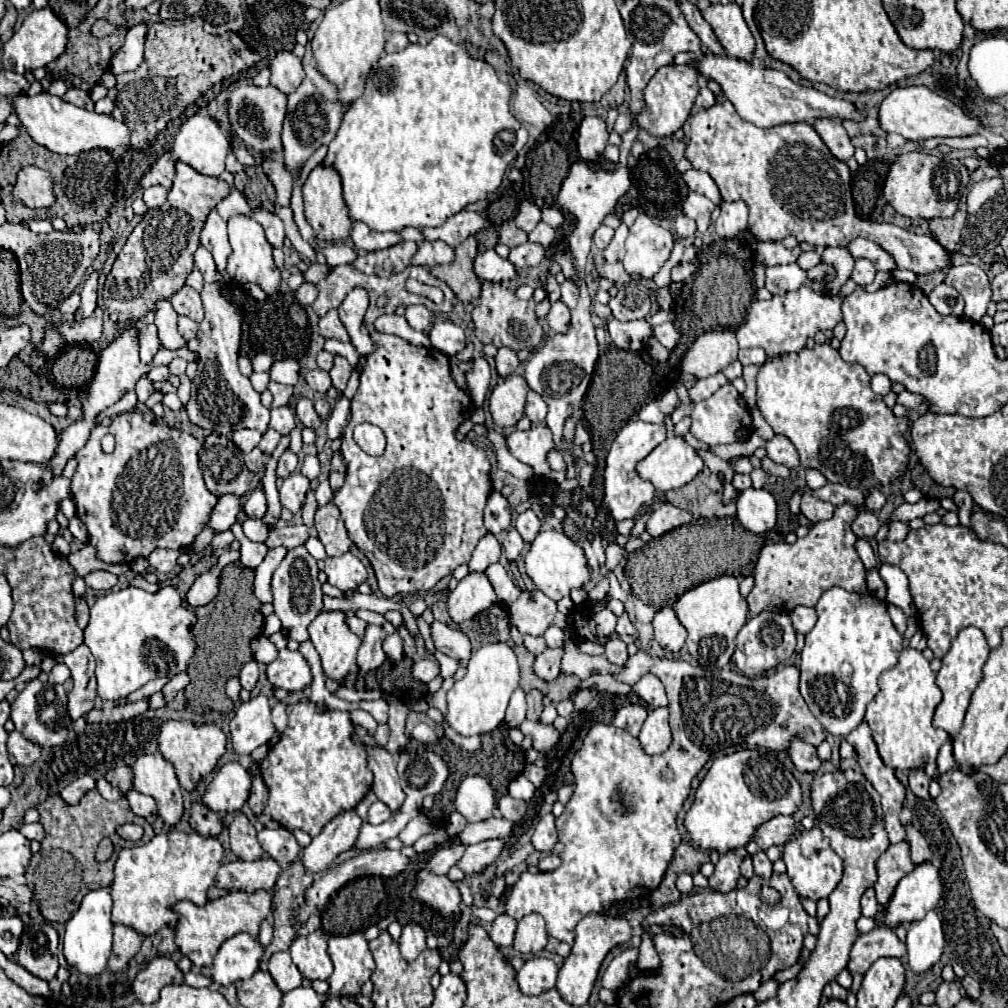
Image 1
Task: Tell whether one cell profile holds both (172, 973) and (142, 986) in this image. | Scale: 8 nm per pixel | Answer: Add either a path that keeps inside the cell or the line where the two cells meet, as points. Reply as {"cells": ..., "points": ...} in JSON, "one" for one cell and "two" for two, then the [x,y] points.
{"cells":"one","points":[[157,981]]}

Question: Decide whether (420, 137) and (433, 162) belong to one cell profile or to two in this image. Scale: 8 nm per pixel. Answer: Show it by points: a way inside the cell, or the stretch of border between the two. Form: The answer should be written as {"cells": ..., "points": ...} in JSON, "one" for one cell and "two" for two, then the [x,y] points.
{"cells":"one","points":[[422,148]]}

